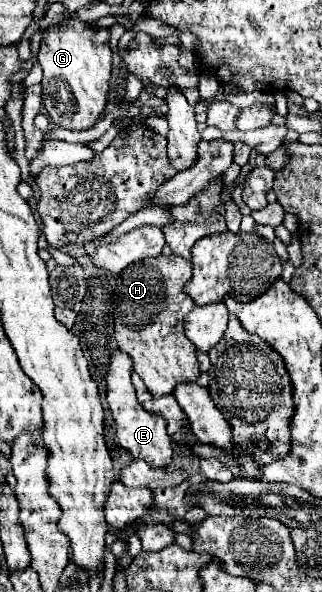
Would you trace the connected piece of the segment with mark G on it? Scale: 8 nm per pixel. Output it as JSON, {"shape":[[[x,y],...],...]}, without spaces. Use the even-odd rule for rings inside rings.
{"shape":[[[64,18],[44,30],[38,50],[38,64],[44,70],[44,110],[52,124],[68,130],[86,130],[96,124],[110,90],[112,50],[108,46],[108,38],[108,28],[96,28],[78,18]]]}

